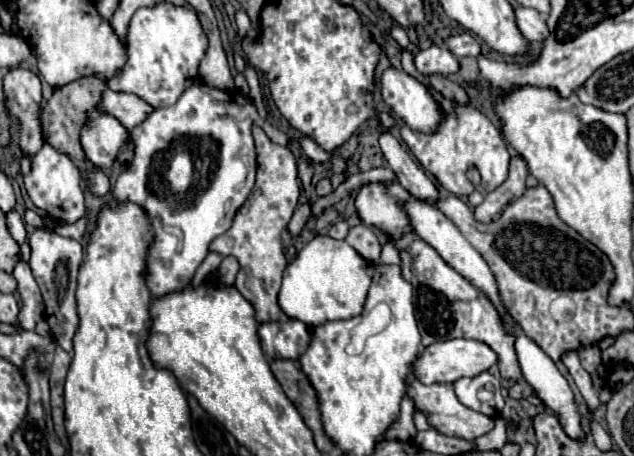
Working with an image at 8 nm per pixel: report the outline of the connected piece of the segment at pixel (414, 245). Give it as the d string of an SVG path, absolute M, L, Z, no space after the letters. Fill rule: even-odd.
M408 232L408 236L402 236L394 244L400 248L402 276L414 286L414 312L422 334L422 346L428 346L438 340L454 340L454 338L480 340L496 352L502 378L520 380L522 372L514 350L516 338L510 334L508 326L504 324L500 312L490 302L490 298L482 294L482 290L472 286L452 266L448 266L432 246L428 246L420 236L416 236L416 232ZM482 296L484 302L478 302L478 298Z

